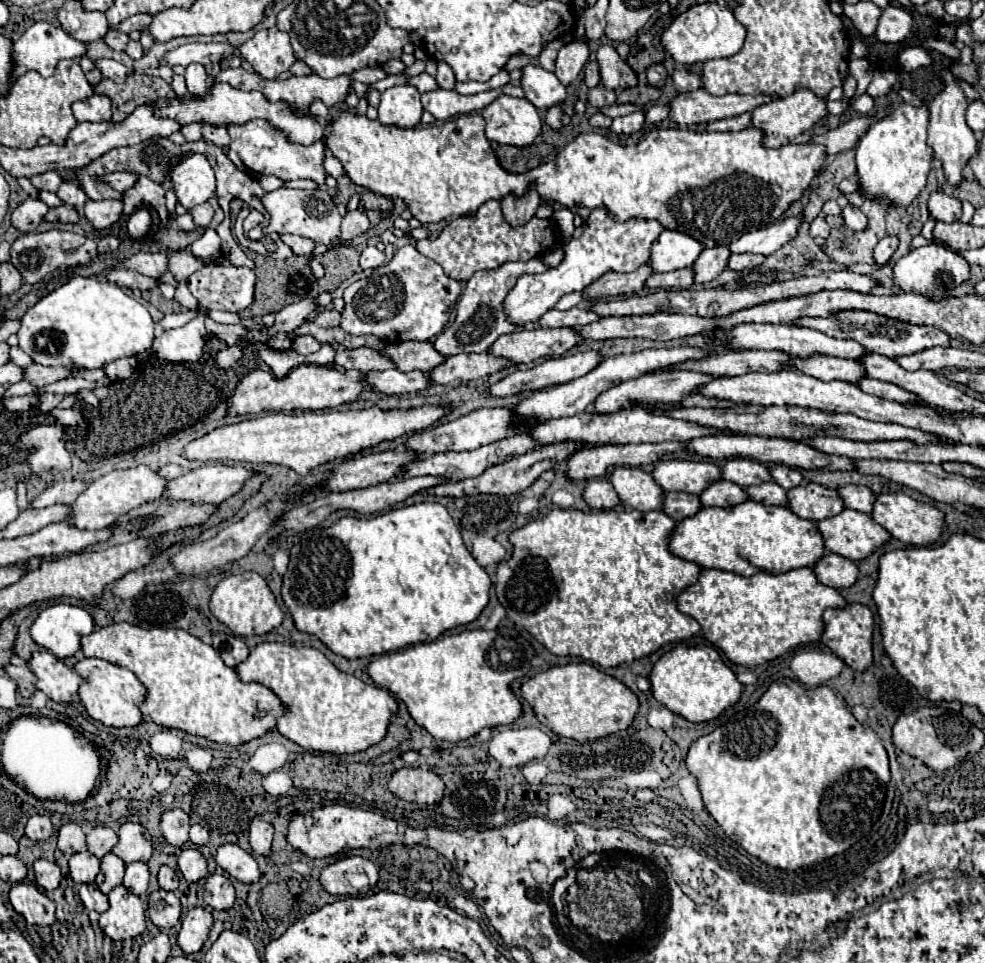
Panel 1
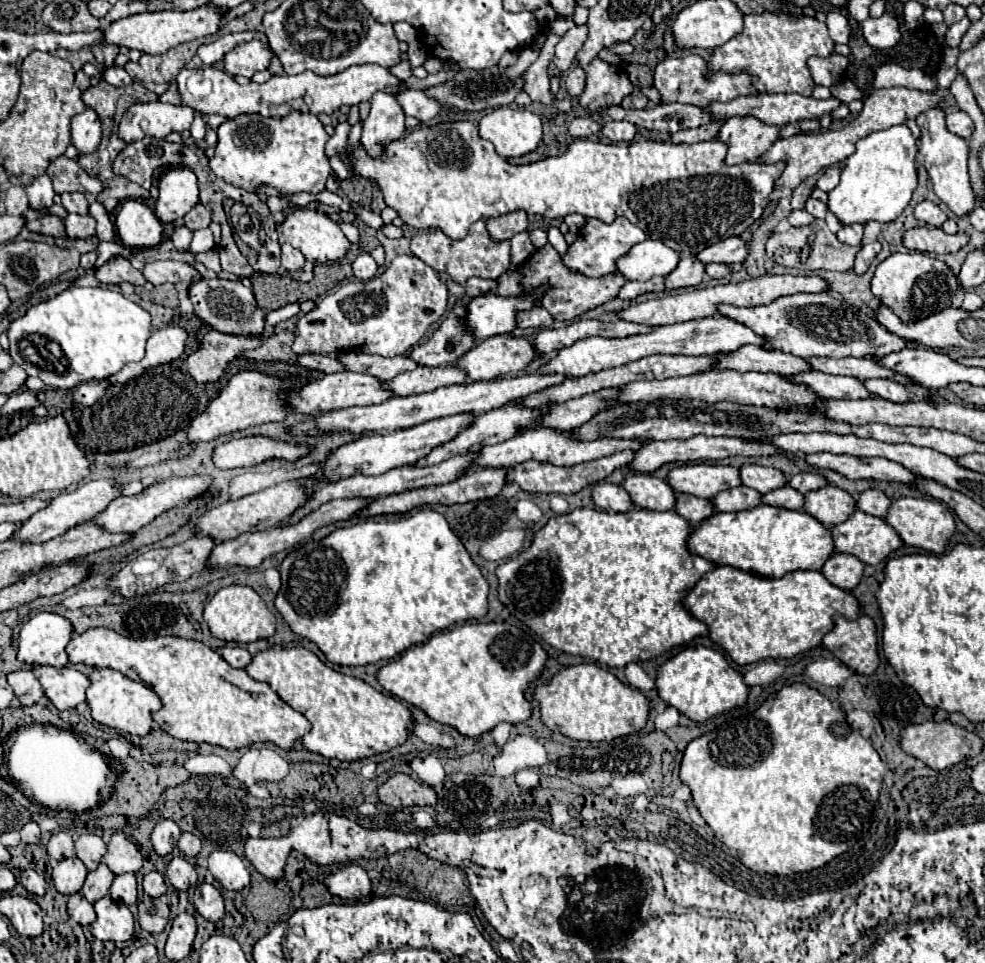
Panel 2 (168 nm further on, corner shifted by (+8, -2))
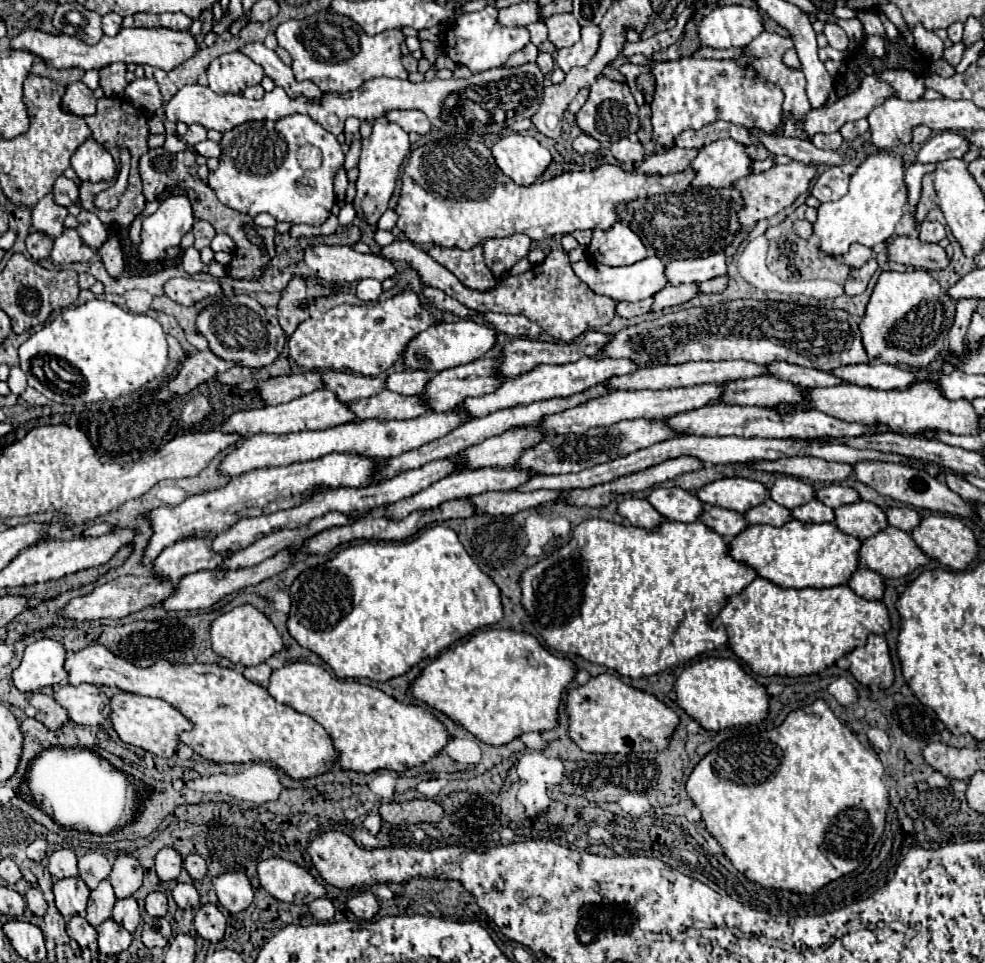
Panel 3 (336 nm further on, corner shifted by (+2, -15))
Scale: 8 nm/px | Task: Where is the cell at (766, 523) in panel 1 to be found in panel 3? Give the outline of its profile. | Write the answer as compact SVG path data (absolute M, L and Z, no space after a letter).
M791 520L781 528L749 526L729 542L735 560L749 564L761 578L775 582L781 588L831 588L847 584L859 568L861 540L843 534L835 524L811 524Z

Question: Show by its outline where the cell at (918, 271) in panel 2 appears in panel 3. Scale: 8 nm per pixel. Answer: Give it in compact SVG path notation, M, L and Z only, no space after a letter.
M925 270L911 272L881 272L867 310L859 322L863 348L869 364L903 364L911 370L927 368L947 350L949 328L953 326L955 300L949 298L939 282Z

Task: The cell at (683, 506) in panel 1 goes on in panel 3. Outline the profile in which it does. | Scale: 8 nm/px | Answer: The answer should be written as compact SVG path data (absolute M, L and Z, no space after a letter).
M717 506L705 508L705 512L701 514L701 522L729 540L741 534L749 526L745 520L745 514L739 514L727 508L717 508Z

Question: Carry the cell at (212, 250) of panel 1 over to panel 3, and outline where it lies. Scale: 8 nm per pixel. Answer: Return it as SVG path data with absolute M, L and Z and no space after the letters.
M217 234L217 236L213 238L213 242L211 242L211 248L213 248L215 252L219 252L219 250L223 250L223 252L233 252L233 250L235 250L235 242L233 242L227 234Z

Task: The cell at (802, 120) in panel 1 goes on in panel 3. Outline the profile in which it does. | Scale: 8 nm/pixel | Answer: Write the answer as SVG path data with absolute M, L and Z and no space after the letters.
M717 140L709 146L703 146L691 162L695 172L693 188L727 188L735 180L749 174L751 160L745 152L745 146L735 140Z

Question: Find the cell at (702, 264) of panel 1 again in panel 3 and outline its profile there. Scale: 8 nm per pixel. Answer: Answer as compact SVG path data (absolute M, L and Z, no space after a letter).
M679 284L679 286L665 286L661 288L661 292L657 292L653 296L653 312L659 312L663 308L669 308L669 306L677 306L677 304L683 304L687 300L691 300L693 296L699 294L699 288L697 284Z

